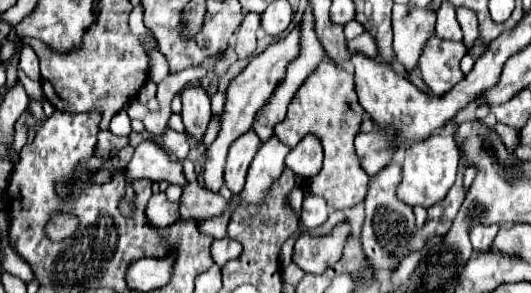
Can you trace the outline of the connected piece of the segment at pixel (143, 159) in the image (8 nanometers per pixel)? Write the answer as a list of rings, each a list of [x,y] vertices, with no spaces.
[[[139,145],[135,149],[133,159],[125,167],[125,189],[131,189],[133,181],[137,179],[167,181],[177,185],[187,183],[183,177],[182,160],[179,160],[179,163],[171,163],[169,157],[157,145]]]

